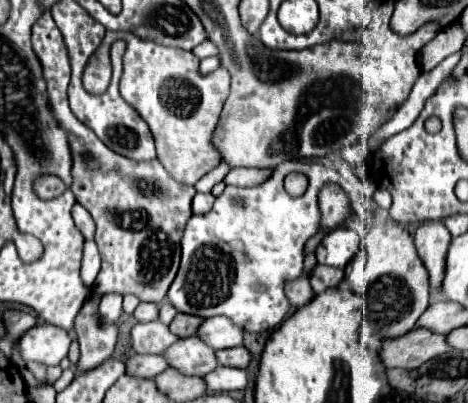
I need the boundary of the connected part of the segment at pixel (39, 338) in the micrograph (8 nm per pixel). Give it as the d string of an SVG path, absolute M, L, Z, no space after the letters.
M43 322L21 336L21 354L25 362L33 360L47 366L57 366L67 356L71 340L71 334L63 328L53 328Z

